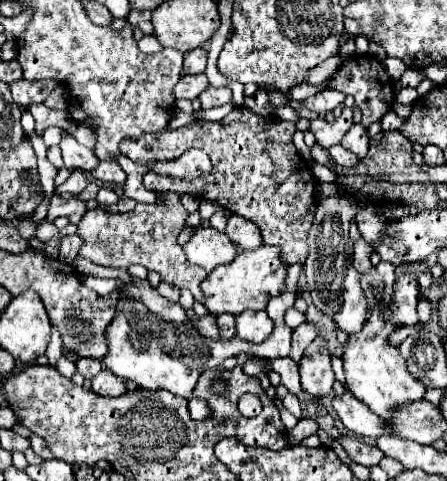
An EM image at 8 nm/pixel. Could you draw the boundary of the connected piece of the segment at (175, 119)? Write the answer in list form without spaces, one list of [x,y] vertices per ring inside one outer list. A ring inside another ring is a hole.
[[[176,111],[174,115],[172,115],[172,119],[170,119],[170,129],[178,129],[178,127],[182,127],[182,125],[188,125],[190,121],[194,121],[196,119],[196,115],[186,115],[186,113],[182,113],[182,111]]]

